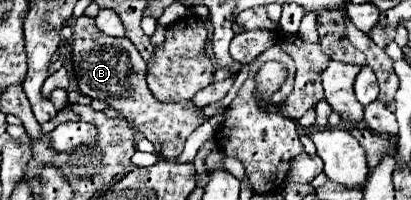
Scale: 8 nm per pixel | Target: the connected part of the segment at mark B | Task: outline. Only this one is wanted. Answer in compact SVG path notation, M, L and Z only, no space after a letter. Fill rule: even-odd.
M79 16L73 26L73 46L71 46L73 70L79 82L79 90L89 98L103 98L107 106L123 114L123 118L137 128L149 142L155 144L155 154L159 158L173 158L183 152L187 136L205 122L189 100L177 104L159 102L147 86L147 64L139 56L137 48L129 38L105 36L93 18Z

